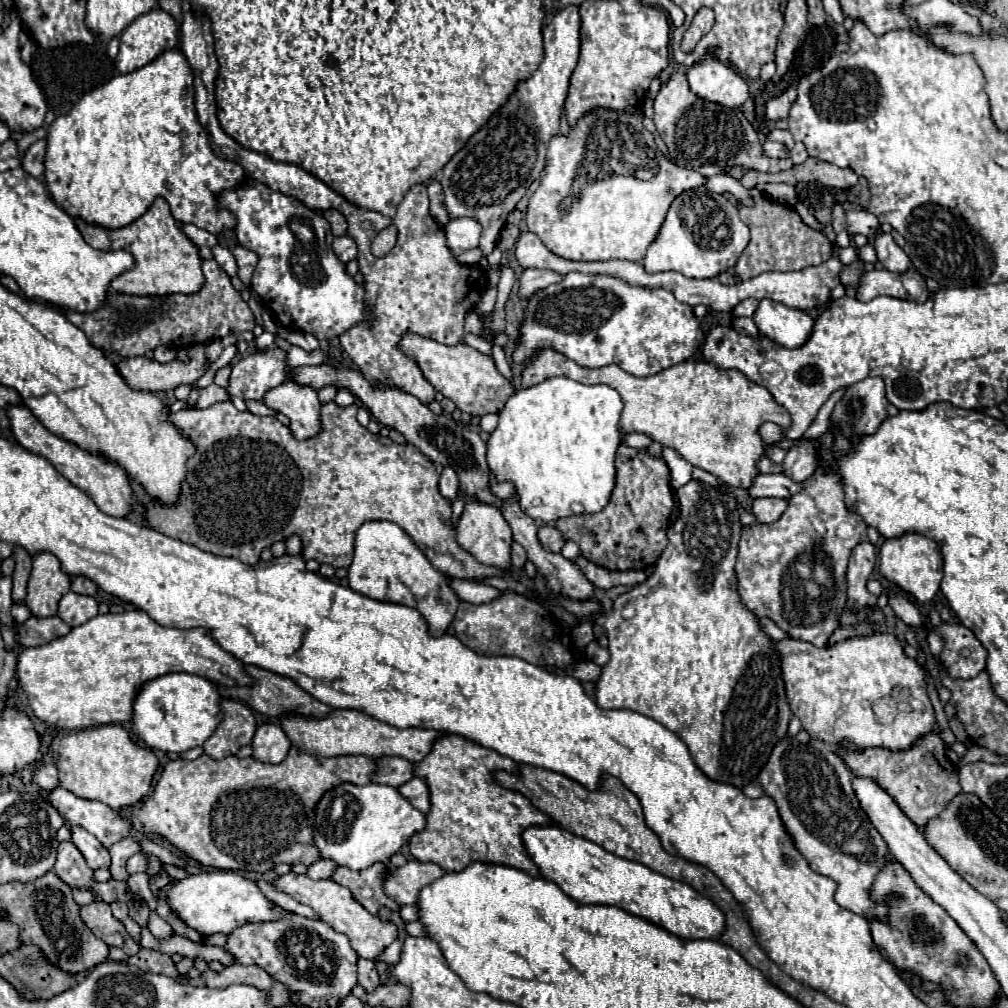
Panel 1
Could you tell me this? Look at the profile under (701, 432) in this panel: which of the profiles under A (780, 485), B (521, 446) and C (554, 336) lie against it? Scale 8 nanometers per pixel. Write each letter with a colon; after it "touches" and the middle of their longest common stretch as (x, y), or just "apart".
A: touches (752, 480)
B: touches (587, 384)
C: touches (605, 365)

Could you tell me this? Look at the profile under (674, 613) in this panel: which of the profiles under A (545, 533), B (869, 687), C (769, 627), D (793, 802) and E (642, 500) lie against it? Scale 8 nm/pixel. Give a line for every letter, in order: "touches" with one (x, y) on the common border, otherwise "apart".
A: apart
B: touches (782, 678)
C: touches (763, 630)
D: touches (770, 756)
E: touches (666, 545)

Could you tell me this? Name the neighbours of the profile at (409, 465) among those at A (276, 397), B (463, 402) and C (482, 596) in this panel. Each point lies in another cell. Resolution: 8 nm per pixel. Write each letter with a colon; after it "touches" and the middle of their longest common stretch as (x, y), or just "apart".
A: touches (313, 435)
B: apart
C: touches (462, 579)

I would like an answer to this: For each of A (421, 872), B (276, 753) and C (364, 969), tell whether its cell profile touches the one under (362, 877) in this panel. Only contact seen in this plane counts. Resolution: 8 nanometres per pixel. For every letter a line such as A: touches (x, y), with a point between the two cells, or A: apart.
A: touches (384, 890)
B: apart
C: apart

